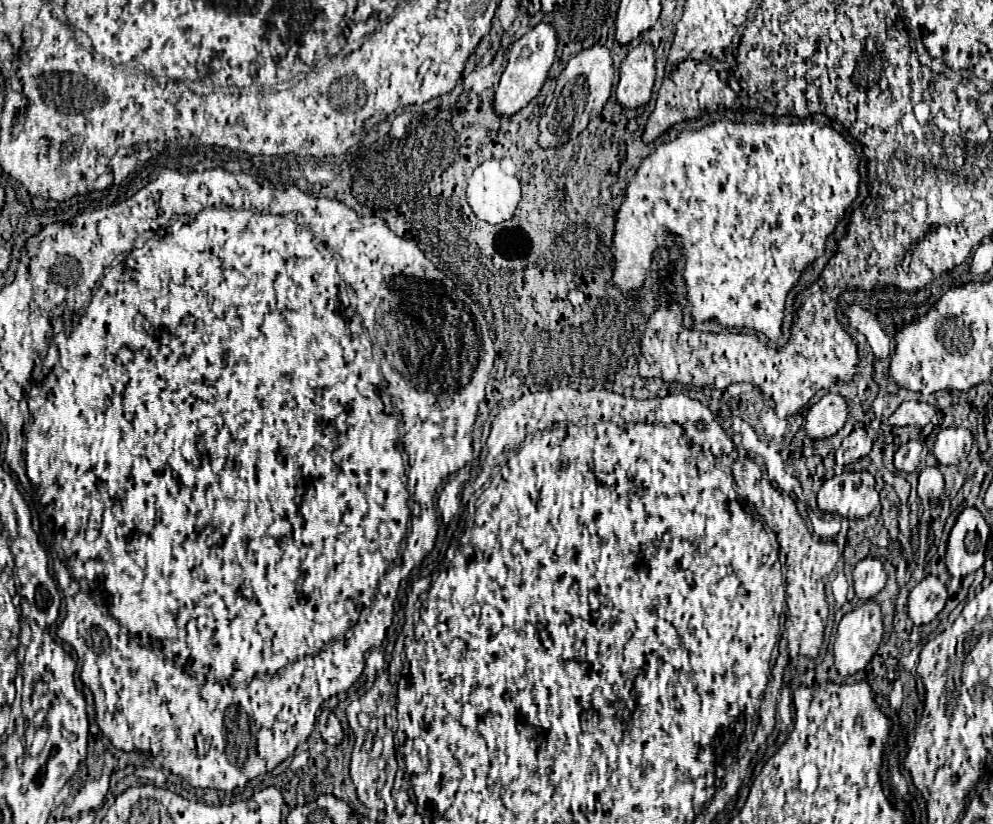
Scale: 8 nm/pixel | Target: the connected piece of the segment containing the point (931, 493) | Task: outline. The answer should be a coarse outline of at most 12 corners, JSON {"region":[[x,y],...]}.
{"region":[[938,468],[920,470],[918,498],[924,508],[944,492]]}

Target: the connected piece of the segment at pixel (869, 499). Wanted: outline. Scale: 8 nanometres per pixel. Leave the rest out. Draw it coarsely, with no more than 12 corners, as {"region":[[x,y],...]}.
{"region":[[866,470],[832,476],[818,508],[866,518],[878,504]]}

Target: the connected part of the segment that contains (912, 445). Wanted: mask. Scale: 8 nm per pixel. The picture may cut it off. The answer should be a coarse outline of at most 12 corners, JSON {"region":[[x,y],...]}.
{"region":[[908,442],[894,456],[896,470],[920,466],[920,442]]}

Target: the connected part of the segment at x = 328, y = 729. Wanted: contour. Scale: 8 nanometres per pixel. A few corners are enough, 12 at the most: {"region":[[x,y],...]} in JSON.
{"region":[[322,710],[316,720],[324,742],[340,744],[342,726],[330,712]]}

